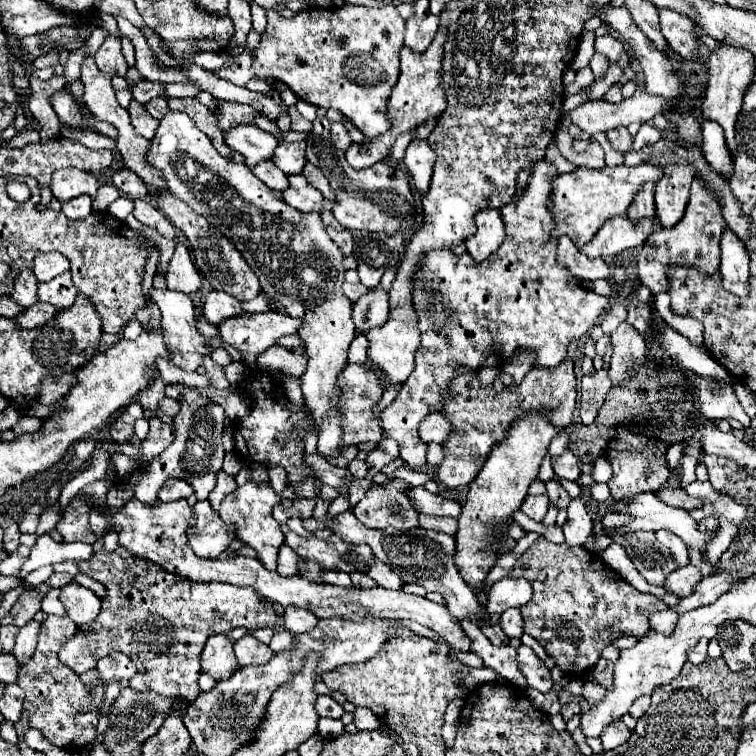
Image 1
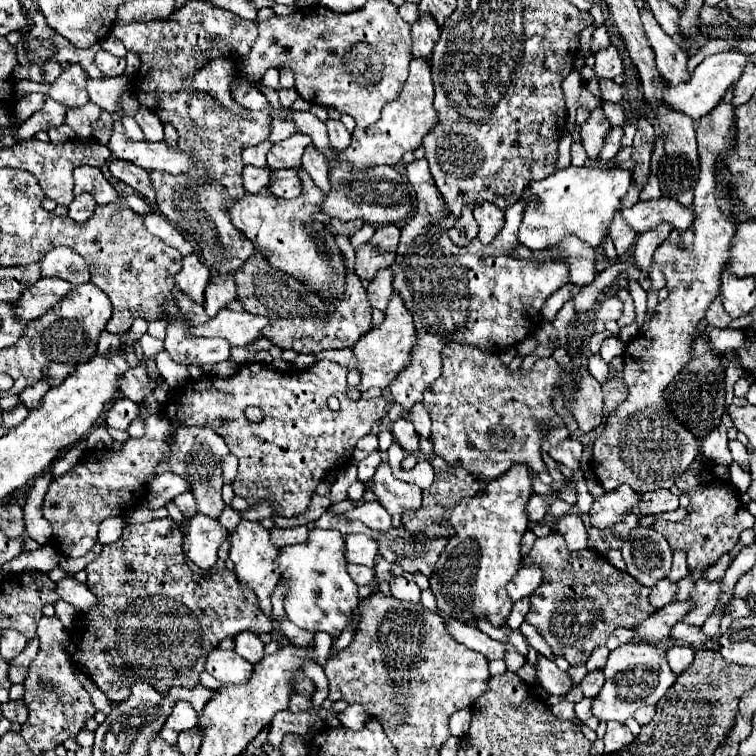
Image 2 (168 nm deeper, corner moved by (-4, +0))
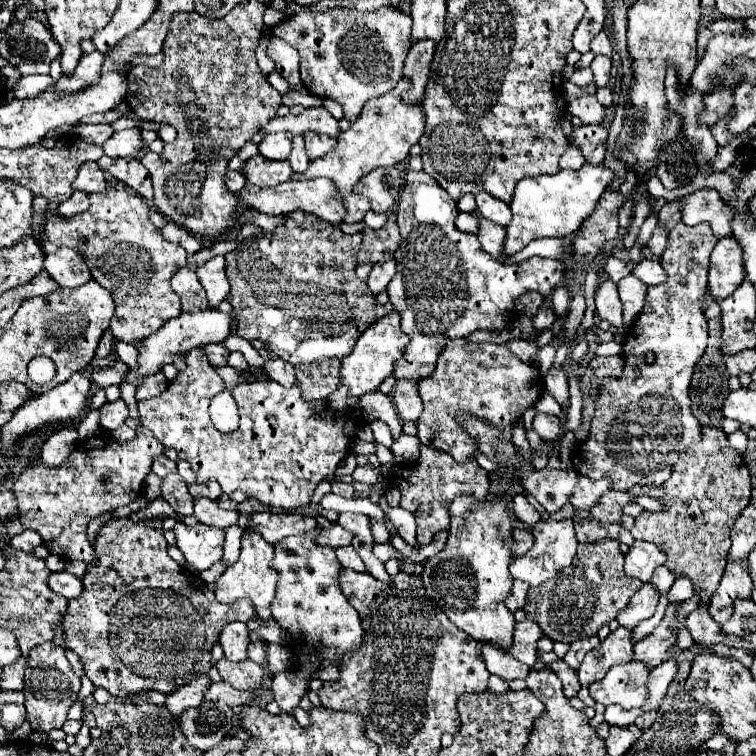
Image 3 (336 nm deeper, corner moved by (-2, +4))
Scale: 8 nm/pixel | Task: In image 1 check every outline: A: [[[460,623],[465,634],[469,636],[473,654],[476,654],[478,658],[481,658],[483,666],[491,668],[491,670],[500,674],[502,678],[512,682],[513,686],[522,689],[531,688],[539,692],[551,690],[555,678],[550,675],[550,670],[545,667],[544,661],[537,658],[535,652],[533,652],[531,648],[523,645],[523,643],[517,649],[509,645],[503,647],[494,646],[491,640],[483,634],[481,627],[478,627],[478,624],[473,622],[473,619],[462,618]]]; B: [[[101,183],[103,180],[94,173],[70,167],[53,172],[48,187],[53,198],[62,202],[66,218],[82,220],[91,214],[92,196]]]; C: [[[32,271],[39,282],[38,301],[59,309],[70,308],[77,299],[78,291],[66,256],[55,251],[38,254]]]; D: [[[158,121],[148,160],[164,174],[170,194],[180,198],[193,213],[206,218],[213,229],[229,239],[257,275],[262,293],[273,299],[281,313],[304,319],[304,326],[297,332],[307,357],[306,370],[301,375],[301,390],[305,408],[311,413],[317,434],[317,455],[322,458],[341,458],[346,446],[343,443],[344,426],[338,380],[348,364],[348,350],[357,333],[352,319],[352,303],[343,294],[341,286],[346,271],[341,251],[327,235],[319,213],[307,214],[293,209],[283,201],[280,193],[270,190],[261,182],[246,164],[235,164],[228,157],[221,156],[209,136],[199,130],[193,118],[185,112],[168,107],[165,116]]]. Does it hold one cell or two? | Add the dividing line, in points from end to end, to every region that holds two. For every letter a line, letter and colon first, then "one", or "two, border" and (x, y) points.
A: two, border (516, 649), (518, 670), (528, 687)
B: two, border (91, 196), (88, 194), (77, 195), (62, 202)
C: two, border (69, 271), (64, 271), (47, 281), (39, 282)
D: one

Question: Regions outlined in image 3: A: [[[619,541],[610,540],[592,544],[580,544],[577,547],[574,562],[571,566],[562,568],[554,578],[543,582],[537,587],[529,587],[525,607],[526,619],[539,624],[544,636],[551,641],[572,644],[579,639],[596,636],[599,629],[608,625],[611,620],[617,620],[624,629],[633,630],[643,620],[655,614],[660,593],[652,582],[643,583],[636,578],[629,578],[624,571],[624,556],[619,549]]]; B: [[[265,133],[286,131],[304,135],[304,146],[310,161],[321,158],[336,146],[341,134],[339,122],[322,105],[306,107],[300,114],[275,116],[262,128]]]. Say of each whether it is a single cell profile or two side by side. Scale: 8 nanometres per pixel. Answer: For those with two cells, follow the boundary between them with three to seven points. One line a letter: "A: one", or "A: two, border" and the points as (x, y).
A: two, border (643, 583), (617, 614), (616, 619)
B: two, border (303, 134), (307, 131), (315, 131), (337, 139)

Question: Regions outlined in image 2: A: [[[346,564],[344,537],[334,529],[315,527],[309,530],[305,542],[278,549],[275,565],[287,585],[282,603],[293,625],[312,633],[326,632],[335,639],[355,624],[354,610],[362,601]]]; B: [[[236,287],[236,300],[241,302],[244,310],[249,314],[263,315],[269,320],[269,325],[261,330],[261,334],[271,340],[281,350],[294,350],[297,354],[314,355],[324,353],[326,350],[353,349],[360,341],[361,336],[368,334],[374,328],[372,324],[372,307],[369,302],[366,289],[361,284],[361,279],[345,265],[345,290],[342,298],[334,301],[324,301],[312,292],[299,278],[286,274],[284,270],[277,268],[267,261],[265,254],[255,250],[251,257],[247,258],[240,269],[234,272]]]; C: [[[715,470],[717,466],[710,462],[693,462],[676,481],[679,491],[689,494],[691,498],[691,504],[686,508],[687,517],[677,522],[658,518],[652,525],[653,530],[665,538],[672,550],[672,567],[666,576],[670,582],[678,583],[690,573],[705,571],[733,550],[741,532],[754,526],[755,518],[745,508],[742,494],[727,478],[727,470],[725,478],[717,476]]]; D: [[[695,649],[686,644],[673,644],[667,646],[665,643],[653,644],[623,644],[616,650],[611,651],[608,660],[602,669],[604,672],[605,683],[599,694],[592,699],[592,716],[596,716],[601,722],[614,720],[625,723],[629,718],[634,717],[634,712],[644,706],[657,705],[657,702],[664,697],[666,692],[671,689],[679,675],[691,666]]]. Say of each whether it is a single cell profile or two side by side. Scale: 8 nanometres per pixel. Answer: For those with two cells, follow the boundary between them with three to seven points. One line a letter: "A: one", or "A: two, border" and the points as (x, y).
A: one
B: one
C: two, border (672, 551), (679, 550), (685, 556), (690, 572)
D: two, border (667, 646), (665, 660), (668, 667), (677, 676)

